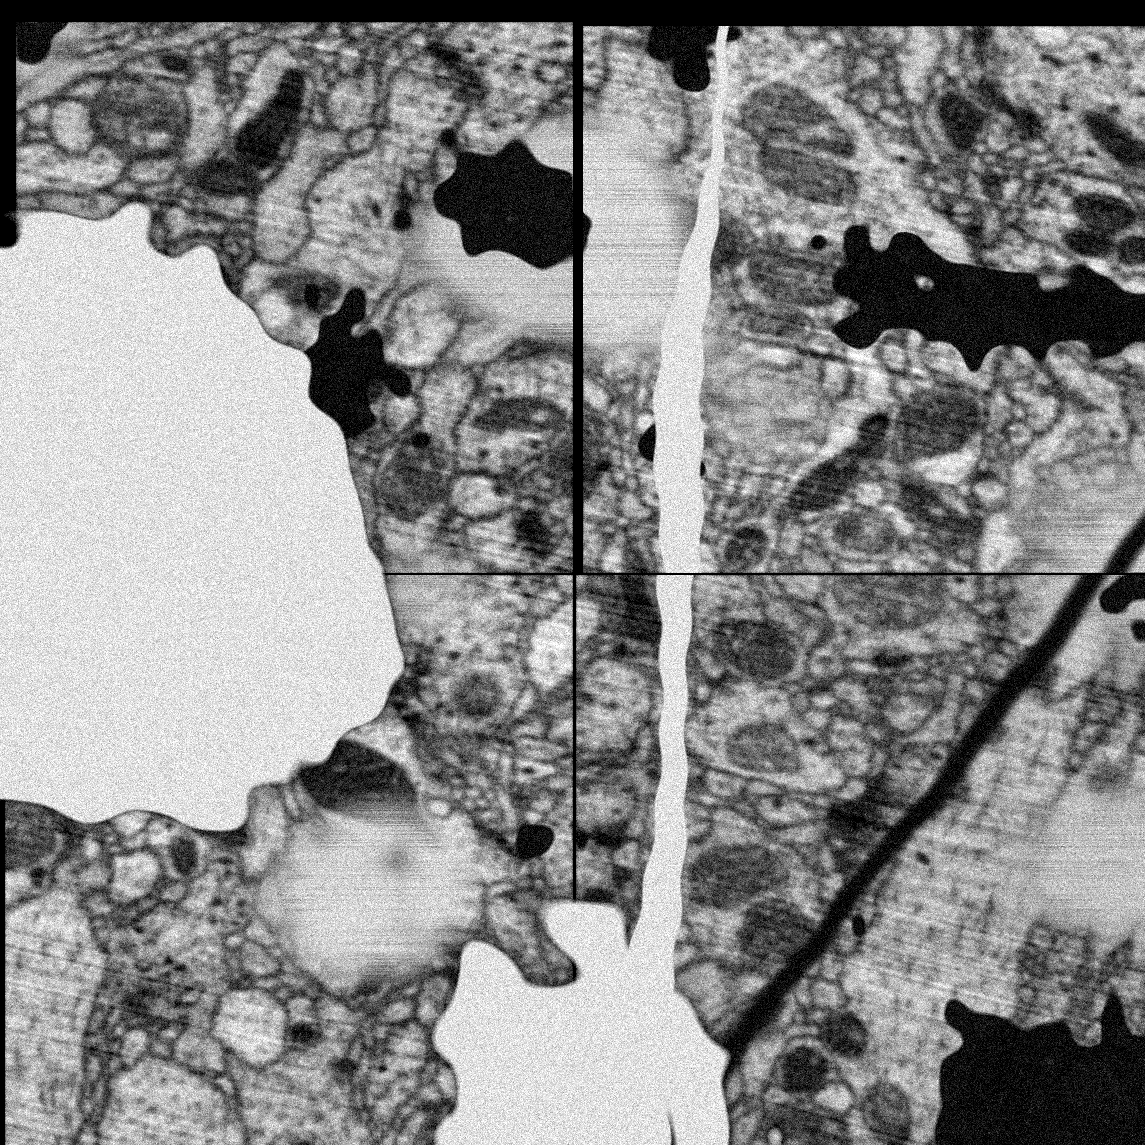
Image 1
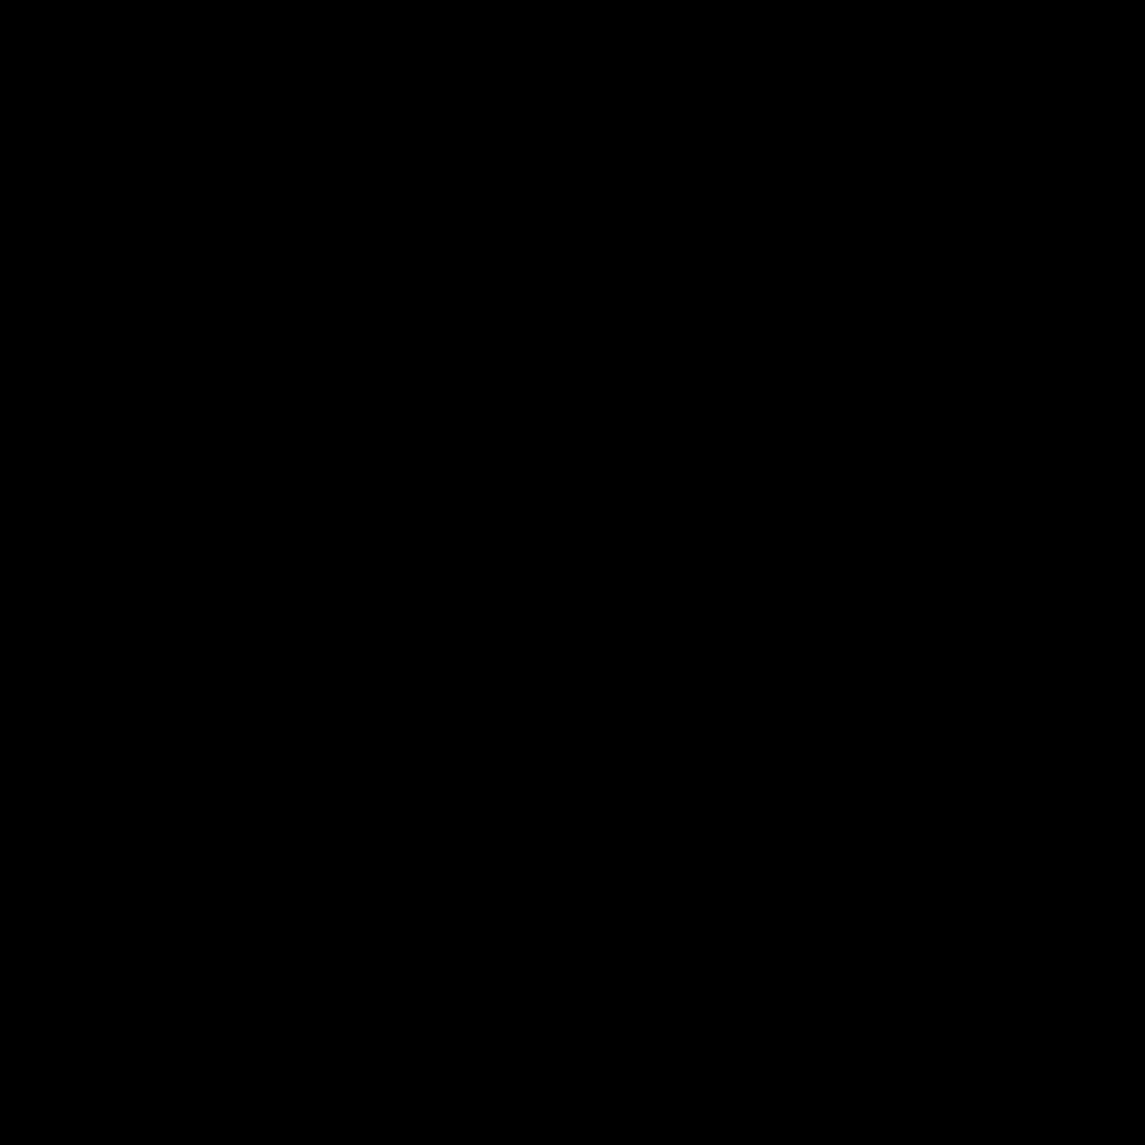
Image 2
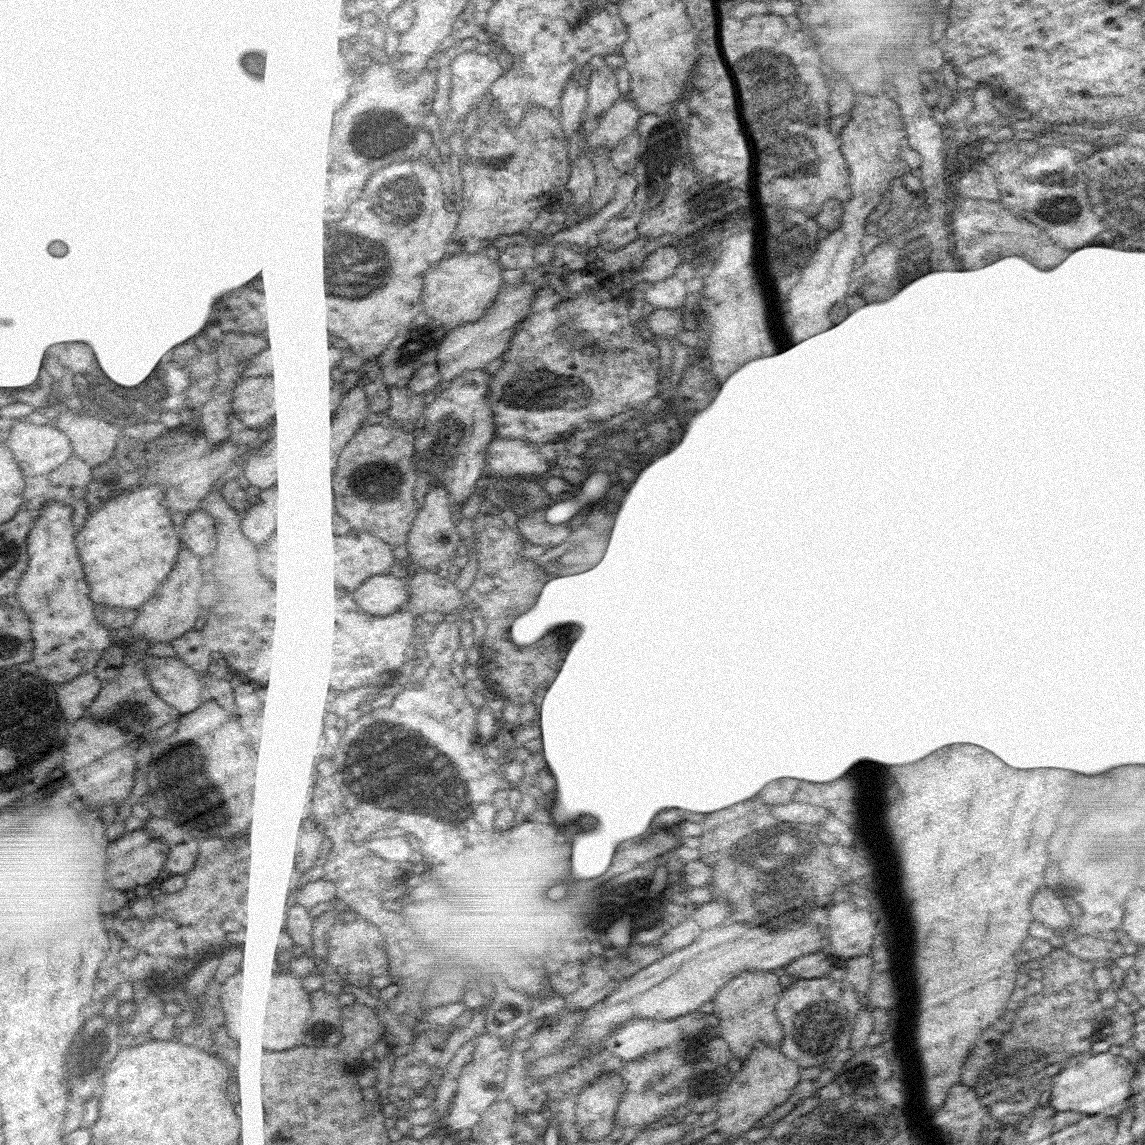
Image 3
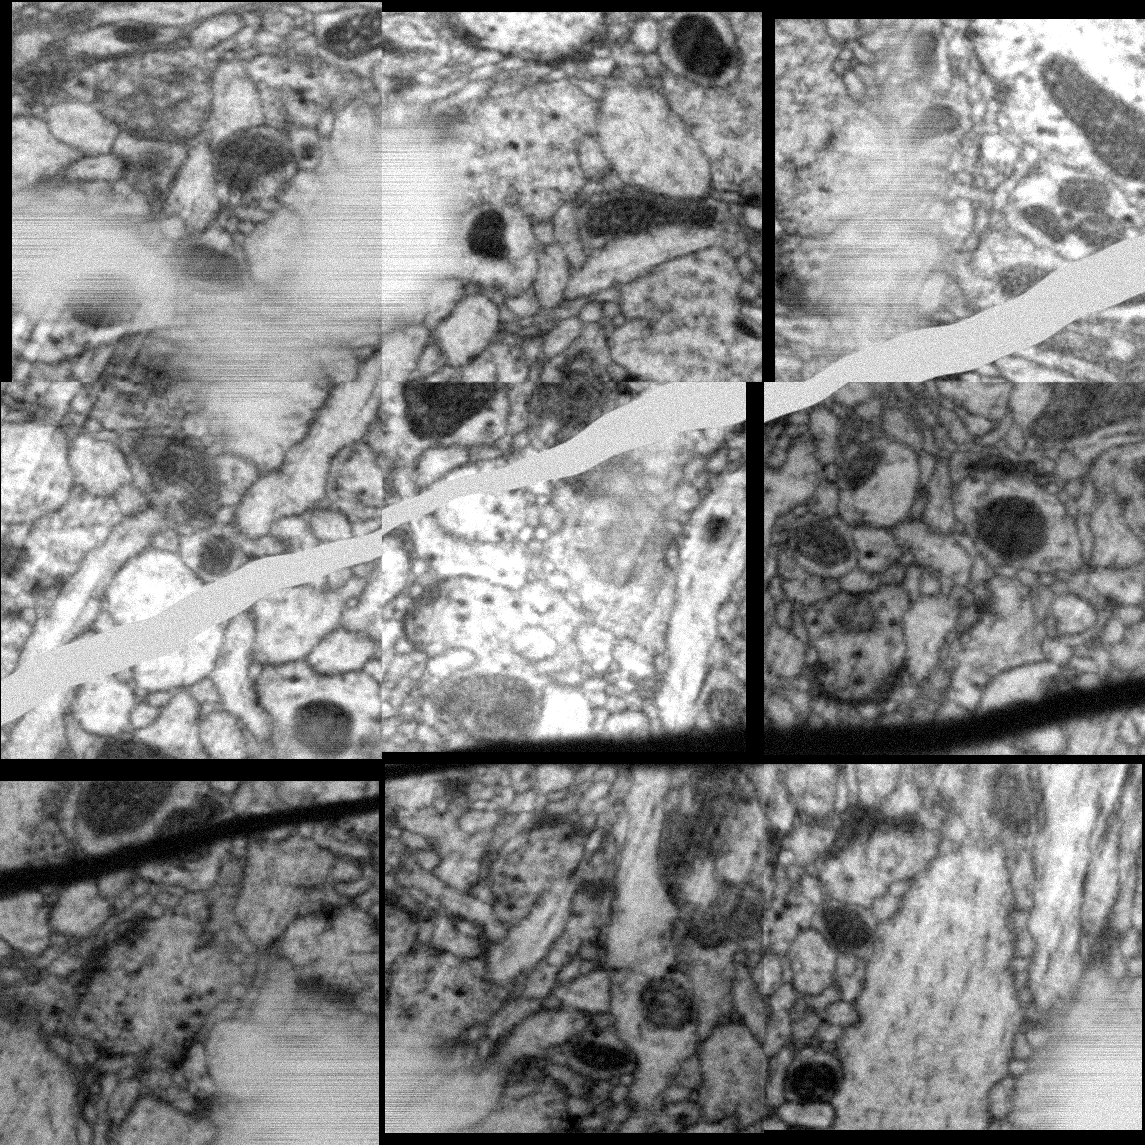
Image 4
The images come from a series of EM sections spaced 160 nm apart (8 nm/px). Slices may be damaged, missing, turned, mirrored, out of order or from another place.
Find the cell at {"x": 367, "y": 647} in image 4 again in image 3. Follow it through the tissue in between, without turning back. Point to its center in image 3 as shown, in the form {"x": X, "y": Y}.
{"x": 384, "y": 595}

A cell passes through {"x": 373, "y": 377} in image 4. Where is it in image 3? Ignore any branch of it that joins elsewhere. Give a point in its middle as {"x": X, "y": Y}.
{"x": 459, "y": 290}

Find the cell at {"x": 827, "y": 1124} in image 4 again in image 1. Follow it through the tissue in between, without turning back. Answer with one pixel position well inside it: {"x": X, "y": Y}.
{"x": 838, "y": 1097}

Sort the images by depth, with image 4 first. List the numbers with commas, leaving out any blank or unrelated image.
4, 1, 3

